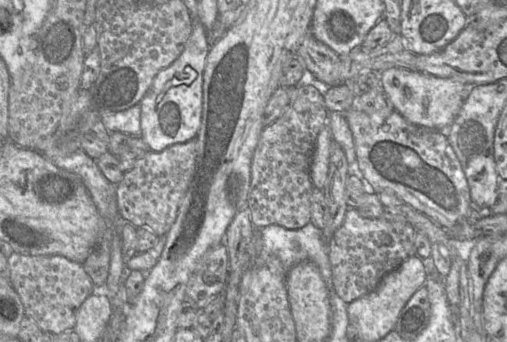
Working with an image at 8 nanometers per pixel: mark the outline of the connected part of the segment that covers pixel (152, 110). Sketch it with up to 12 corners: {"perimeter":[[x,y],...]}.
{"perimeter":[[193,20],[181,55],[140,101],[141,137],[161,152],[197,138],[210,45]]}

